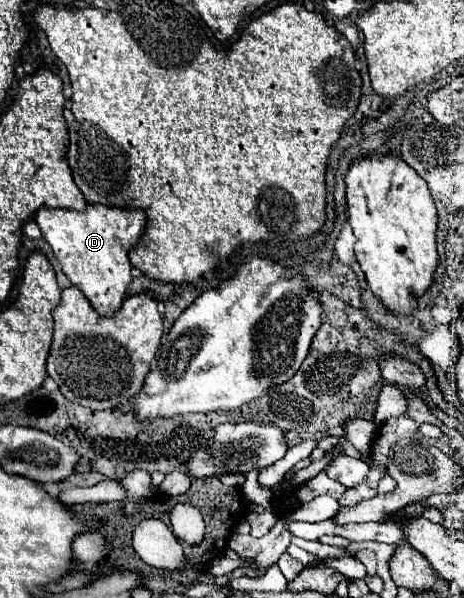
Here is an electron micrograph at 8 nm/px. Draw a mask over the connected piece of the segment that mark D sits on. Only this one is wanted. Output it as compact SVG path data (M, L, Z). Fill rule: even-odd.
M87 205L83 213L69 209L39 209L35 213L35 221L71 285L83 291L99 315L113 317L127 297L127 289L133 279L129 251L139 243L145 231L145 213L141 209Z

